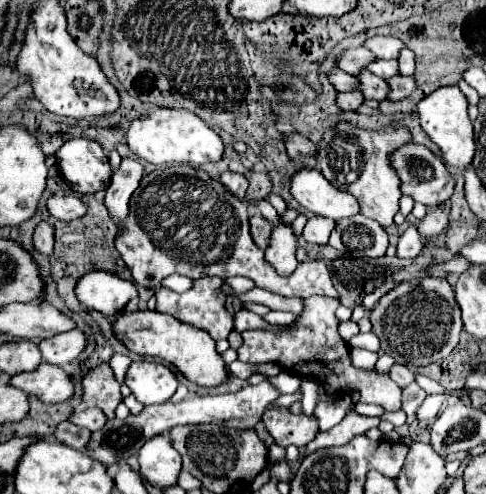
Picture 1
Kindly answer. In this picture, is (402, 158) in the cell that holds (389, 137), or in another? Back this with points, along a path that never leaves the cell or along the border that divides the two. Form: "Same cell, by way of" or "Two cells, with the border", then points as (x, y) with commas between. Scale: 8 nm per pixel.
Two cells, with the border (403, 195), (401, 180), (397, 170), (391, 165), (390, 156), (394, 153), (394, 150), (401, 148), (403, 145), (414, 143)

